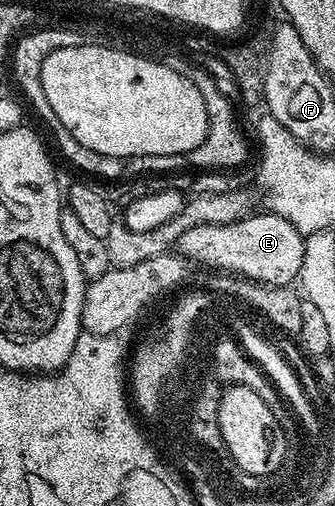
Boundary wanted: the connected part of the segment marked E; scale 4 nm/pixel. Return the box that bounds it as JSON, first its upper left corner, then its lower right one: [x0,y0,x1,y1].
[176,212,305,287]

